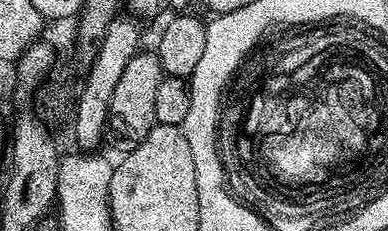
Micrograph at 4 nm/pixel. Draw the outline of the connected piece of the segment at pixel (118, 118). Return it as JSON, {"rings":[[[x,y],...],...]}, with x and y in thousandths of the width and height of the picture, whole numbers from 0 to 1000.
{"rings":[[[361,225],[348,234],[343,260],[312,312],[312,346],[291,394],[291,433],[281,433],[281,502],[276,558],[265,571],[265,615],[286,649],[299,649],[299,671],[314,675],[343,658],[374,589],[405,541],[399,489],[405,485],[405,381],[415,381],[425,325],[420,281],[407,229]]]}

